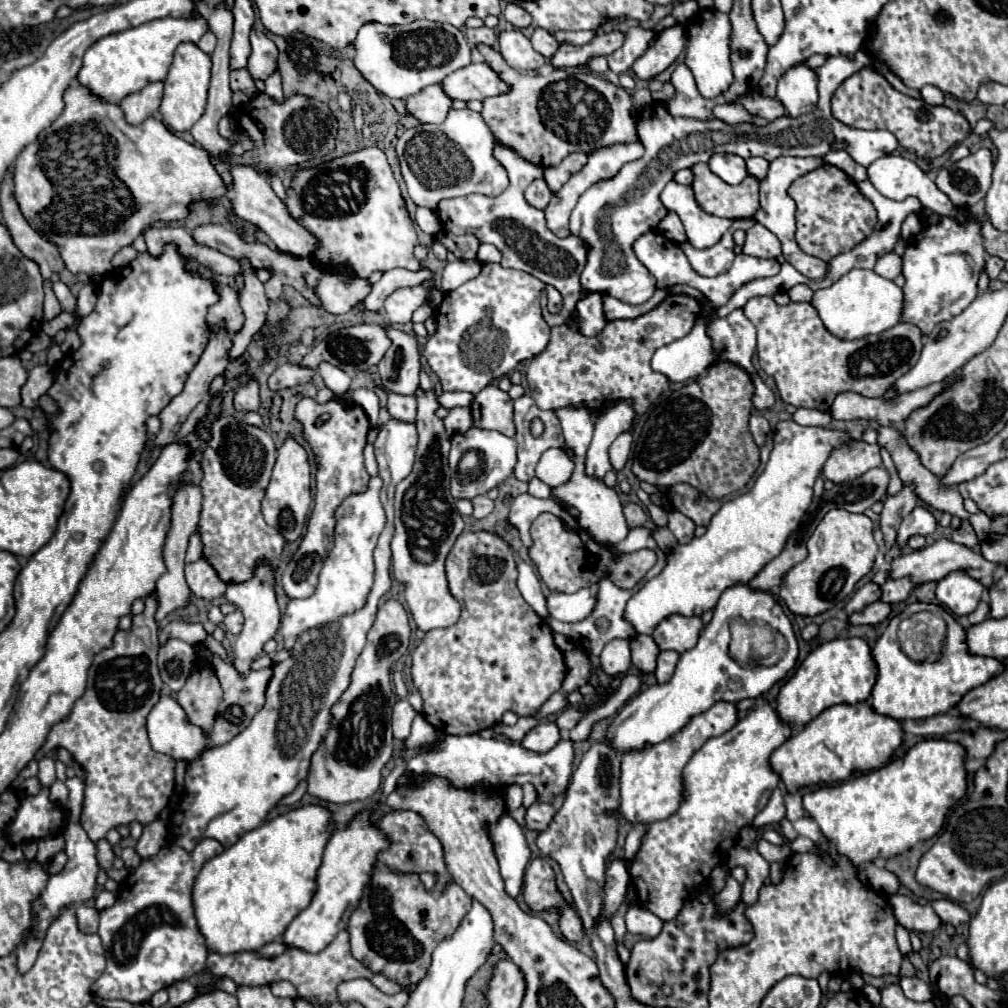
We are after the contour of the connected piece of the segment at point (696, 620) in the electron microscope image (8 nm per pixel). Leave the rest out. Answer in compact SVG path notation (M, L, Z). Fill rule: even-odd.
M673 614L673 616L661 620L651 636L661 652L675 650L675 652L683 654L697 644L701 628L703 628L703 622L699 616L687 618L681 614Z

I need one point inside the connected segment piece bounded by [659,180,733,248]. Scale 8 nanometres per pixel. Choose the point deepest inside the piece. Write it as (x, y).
(703, 229)

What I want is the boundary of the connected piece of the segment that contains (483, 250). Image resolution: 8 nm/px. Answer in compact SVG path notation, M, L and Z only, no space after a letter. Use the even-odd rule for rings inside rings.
M481 244L479 246L479 262L501 262L501 258L503 258L503 254L493 246L493 244Z

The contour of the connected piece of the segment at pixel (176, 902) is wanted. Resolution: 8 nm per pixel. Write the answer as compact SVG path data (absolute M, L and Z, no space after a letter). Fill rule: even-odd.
M203 838L191 852L183 850L177 844L165 844L159 850L159 854L141 860L139 868L133 870L123 880L117 902L111 908L105 908L101 912L99 938L105 948L107 966L101 978L97 978L95 984L91 986L91 992L95 996L119 998L131 1004L143 1004L143 1002L149 1002L155 992L169 988L171 984L187 980L205 970L207 944L195 920L195 912L191 904L191 888L193 888L195 876L199 874L199 868L203 868L203 864L211 860L213 856L217 856L219 852L223 852L223 846L215 838Z

